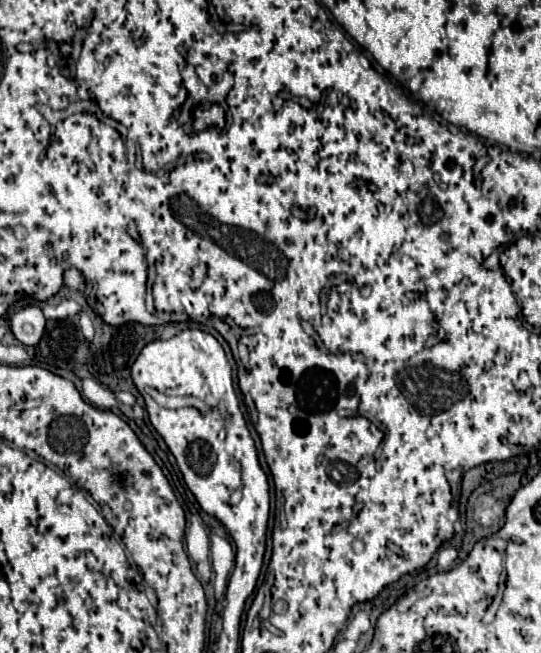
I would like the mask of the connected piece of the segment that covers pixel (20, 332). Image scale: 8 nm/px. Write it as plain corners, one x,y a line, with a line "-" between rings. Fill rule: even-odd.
26,306
12,316
14,336
22,344
28,344
28,346
34,346
40,342
40,338
44,334
44,326
46,326
46,320
38,306

